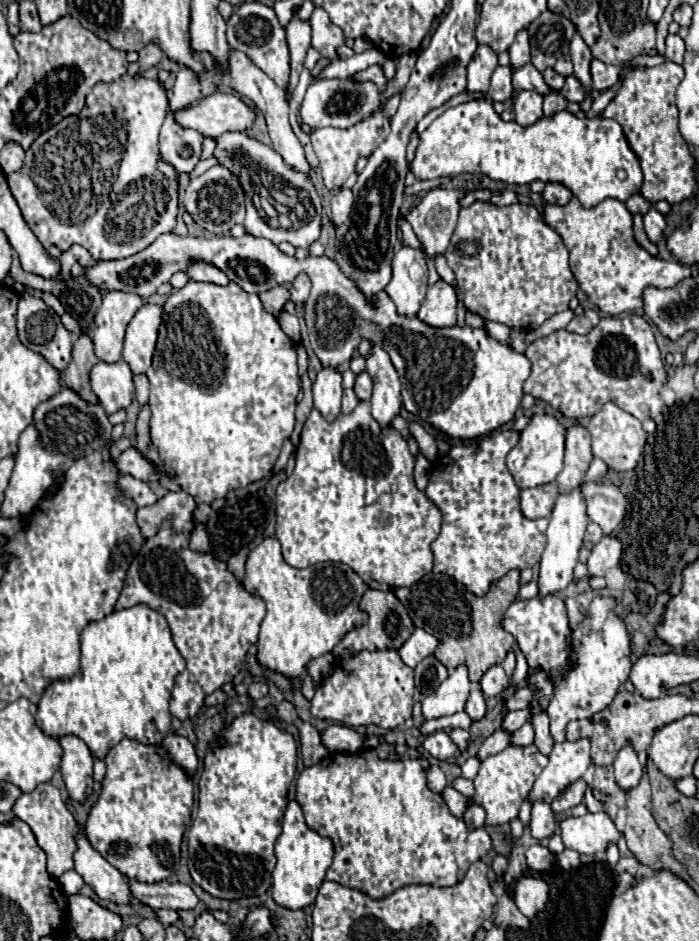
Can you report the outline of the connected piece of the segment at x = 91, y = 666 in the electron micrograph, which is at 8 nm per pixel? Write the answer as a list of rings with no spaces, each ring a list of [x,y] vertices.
[[[146,603],[112,611],[104,619],[90,621],[84,627],[80,635],[80,645],[82,645],[80,671],[72,679],[56,679],[46,687],[36,713],[38,727],[54,737],[72,733],[84,739],[92,755],[100,759],[104,759],[110,747],[114,747],[126,737],[148,745],[160,745],[162,739],[172,729],[170,727],[172,715],[168,711],[168,703],[170,703],[174,679],[178,673],[186,669],[186,659],[180,655],[180,651],[174,645],[166,617],[154,611],[152,607],[148,607]]]

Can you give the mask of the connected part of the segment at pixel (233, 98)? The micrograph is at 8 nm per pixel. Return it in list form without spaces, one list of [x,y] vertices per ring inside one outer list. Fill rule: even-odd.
[[[214,93],[208,99],[178,111],[176,121],[182,127],[196,129],[204,137],[220,137],[228,131],[248,131],[256,121],[256,111],[234,93]]]

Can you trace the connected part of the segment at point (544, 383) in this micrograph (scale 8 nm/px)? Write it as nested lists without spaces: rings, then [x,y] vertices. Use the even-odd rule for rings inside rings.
[[[634,313],[624,317],[602,317],[586,335],[566,329],[552,331],[550,335],[534,339],[526,355],[532,361],[532,373],[524,383],[524,393],[550,403],[568,417],[586,419],[608,401],[638,419],[654,419],[664,409],[658,395],[666,383],[660,349],[654,341],[650,323]]]

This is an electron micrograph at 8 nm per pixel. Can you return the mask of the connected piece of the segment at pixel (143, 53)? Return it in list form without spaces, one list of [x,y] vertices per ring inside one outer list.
[[[148,43],[138,53],[140,53],[140,73],[150,69],[150,67],[156,67],[160,63],[160,59],[164,57],[164,53],[162,53],[158,43]]]

